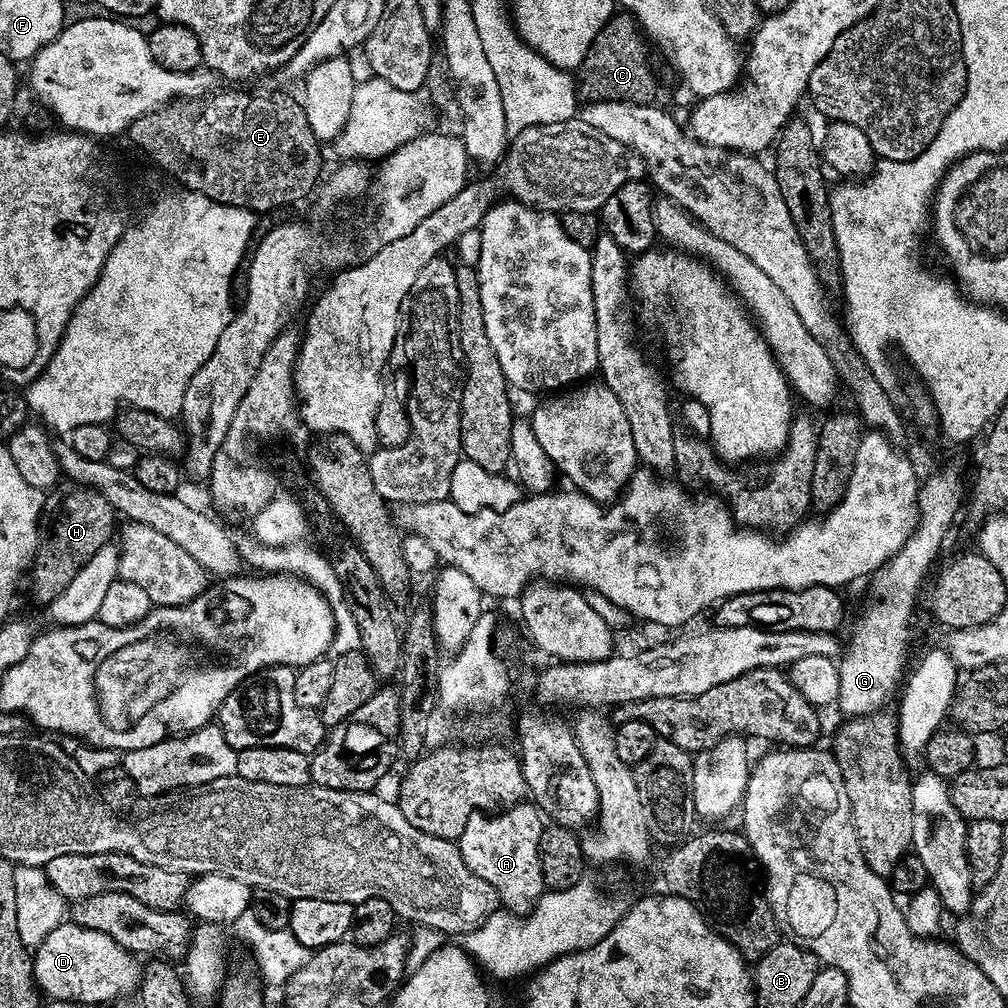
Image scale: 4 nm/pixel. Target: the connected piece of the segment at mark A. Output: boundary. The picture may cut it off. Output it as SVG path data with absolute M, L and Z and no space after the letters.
M515 812L496 814L494 818L484 818L480 823L473 821L464 827L462 835L458 837L460 853L472 873L478 874L484 881L490 882L499 894L501 905L512 910L517 916L526 916L539 903L546 890L544 867L541 864L540 840L546 824L534 816L516 815Z

